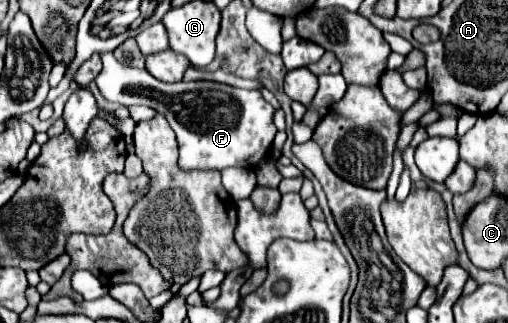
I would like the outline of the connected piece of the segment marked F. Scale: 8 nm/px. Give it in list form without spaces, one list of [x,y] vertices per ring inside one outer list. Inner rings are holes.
[[[102,52],[100,54],[100,58],[102,58],[102,64],[104,64],[104,68],[102,68],[102,72],[96,76],[96,86],[98,86],[98,90],[102,92],[102,96],[106,98],[106,100],[110,100],[110,102],[116,102],[116,104],[122,104],[122,106],[134,106],[134,104],[144,104],[144,106],[150,106],[150,108],[154,108],[154,110],[158,110],[158,112],[162,112],[162,114],[166,114],[166,120],[168,120],[168,124],[172,126],[172,130],[176,132],[176,138],[178,138],[178,146],[180,146],[180,166],[184,168],[184,170],[194,170],[194,168],[202,168],[202,170],[224,170],[224,168],[228,168],[228,166],[242,166],[242,162],[246,162],[246,164],[256,164],[258,160],[262,160],[264,156],[268,156],[270,154],[270,146],[272,146],[272,140],[274,140],[274,134],[276,134],[276,126],[274,126],[274,122],[272,122],[272,114],[274,114],[274,108],[262,98],[262,94],[258,92],[258,90],[240,90],[240,88],[234,88],[234,86],[228,86],[228,84],[218,84],[218,82],[174,82],[174,84],[162,84],[160,80],[156,80],[154,76],[150,76],[146,70],[138,70],[138,68],[132,68],[132,66],[126,66],[126,64],[122,64],[122,62],[118,62],[114,56],[112,56],[112,52]]]

